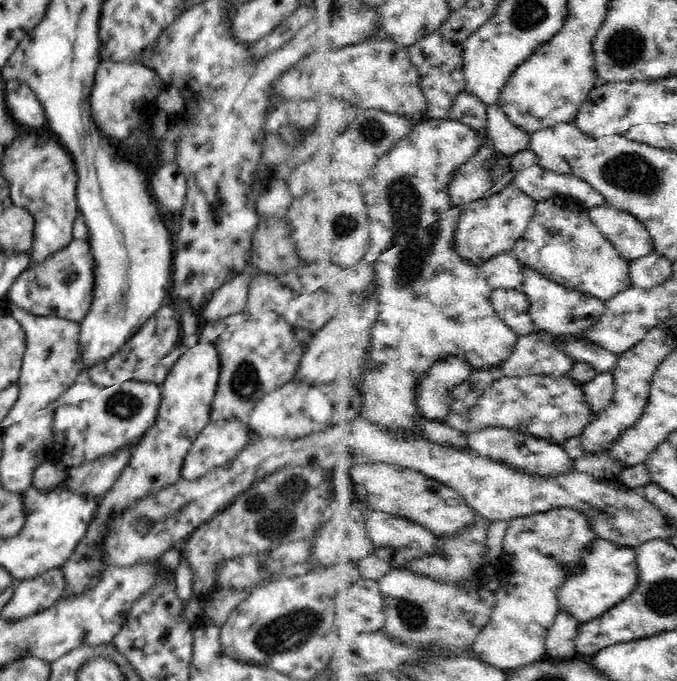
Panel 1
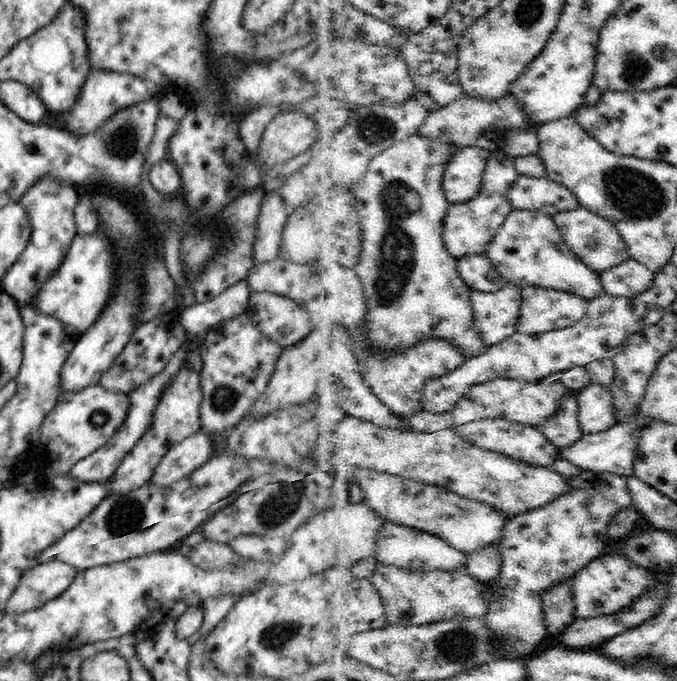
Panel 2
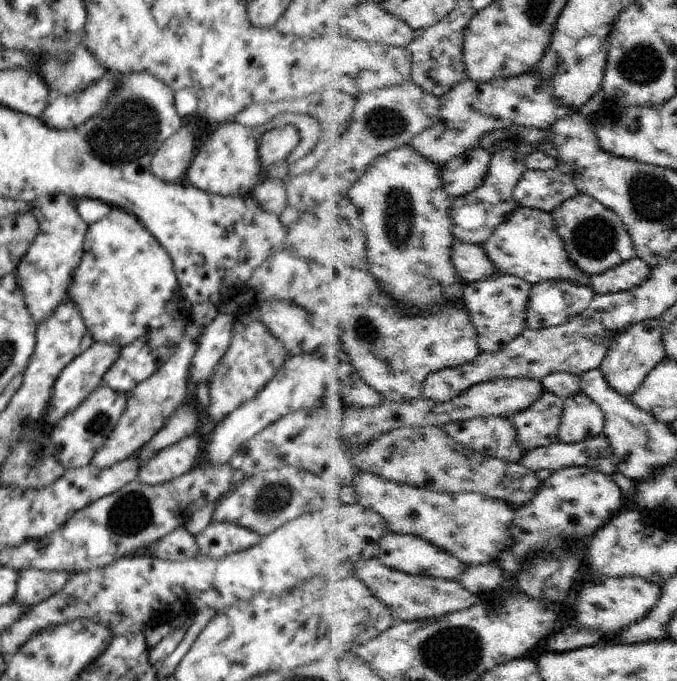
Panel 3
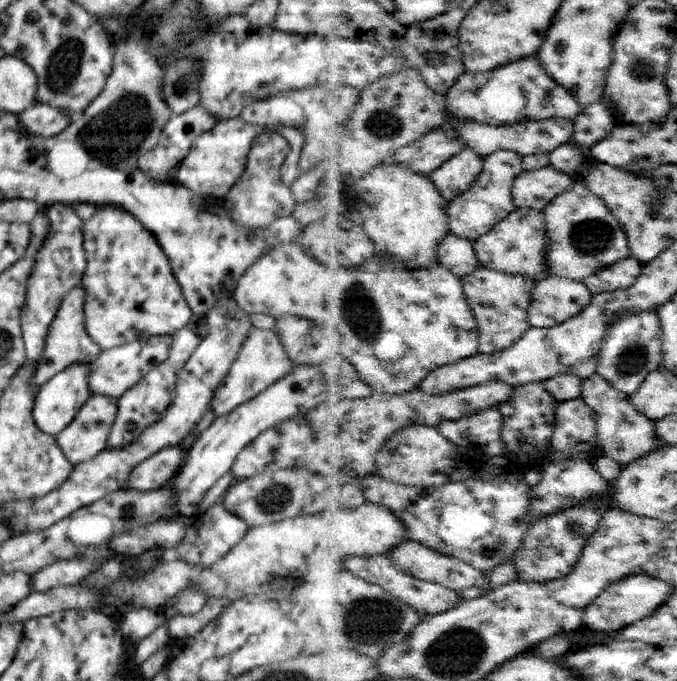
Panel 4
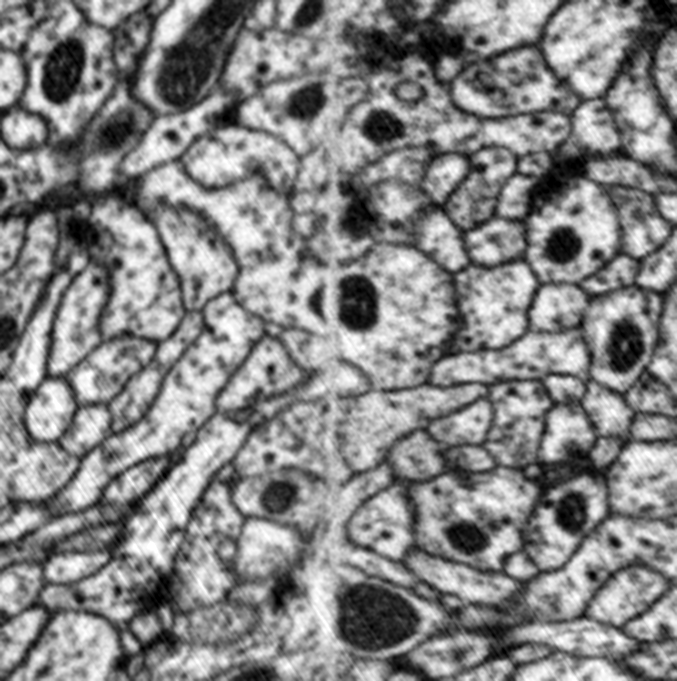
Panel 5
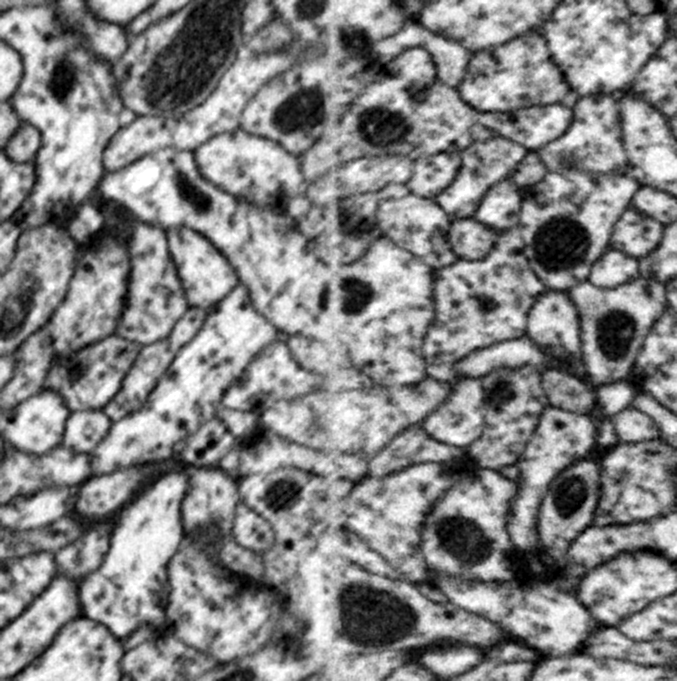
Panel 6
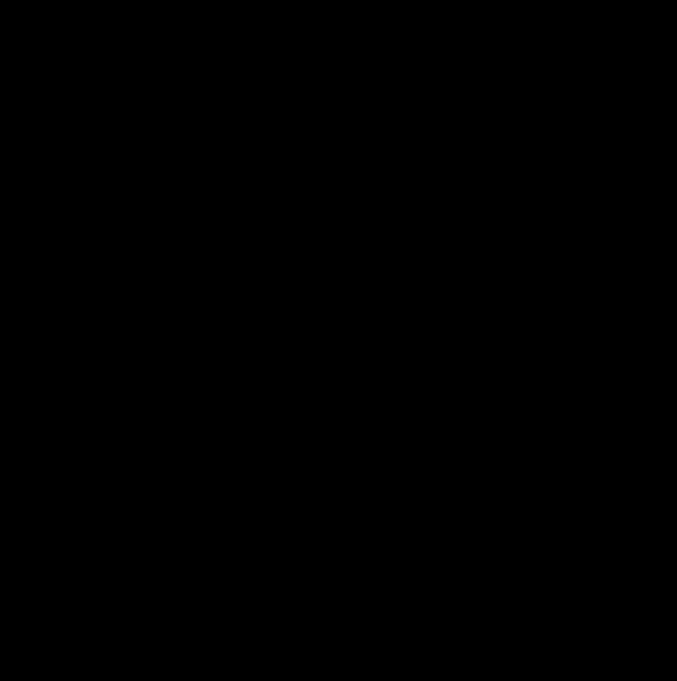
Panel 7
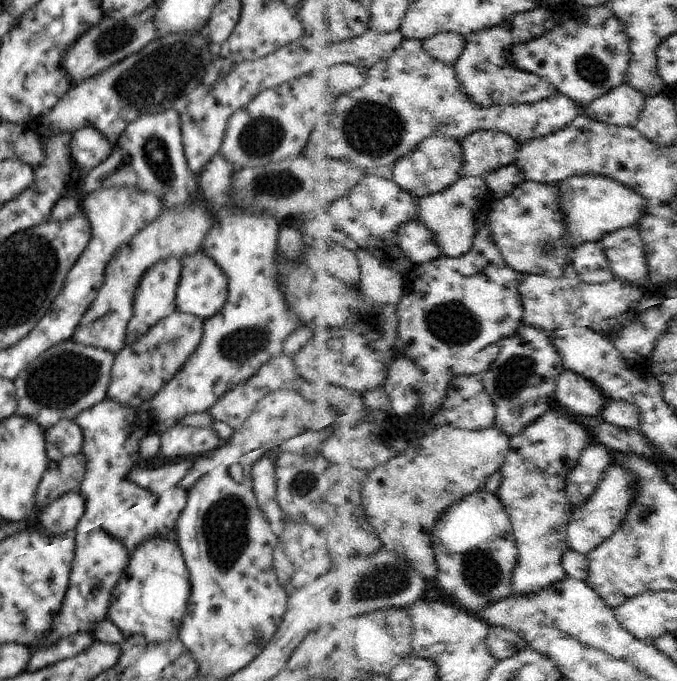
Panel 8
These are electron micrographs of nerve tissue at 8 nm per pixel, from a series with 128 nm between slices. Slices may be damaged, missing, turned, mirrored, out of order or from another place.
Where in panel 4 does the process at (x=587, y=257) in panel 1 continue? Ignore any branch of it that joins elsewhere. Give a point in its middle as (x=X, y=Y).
(x=520, y=245)

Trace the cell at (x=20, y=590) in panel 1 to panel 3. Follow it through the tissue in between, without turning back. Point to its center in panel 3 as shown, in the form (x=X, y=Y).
(x=34, y=586)

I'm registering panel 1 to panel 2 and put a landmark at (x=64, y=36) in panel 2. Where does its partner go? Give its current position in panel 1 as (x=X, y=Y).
(x=62, y=37)

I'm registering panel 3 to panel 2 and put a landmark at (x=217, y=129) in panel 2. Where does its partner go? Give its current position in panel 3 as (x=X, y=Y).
(x=225, y=126)

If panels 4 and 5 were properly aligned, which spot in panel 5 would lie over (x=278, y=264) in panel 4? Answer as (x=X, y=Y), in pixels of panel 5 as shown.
(x=278, y=264)

